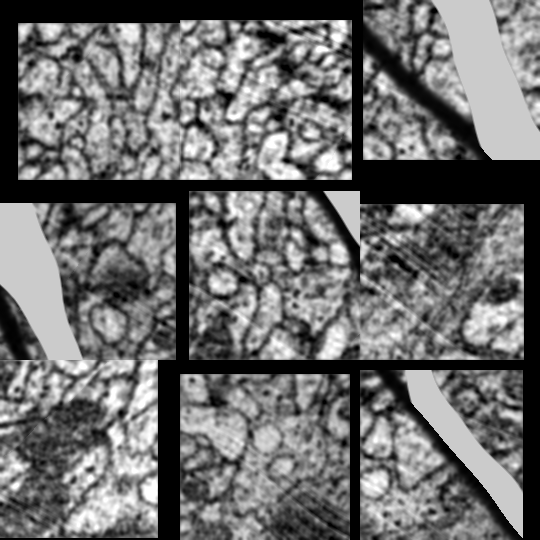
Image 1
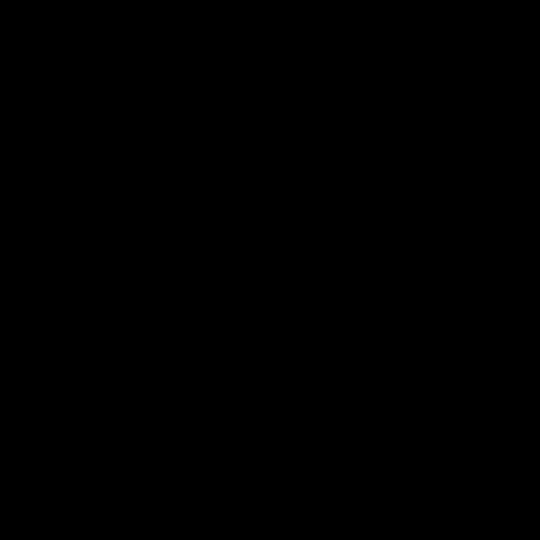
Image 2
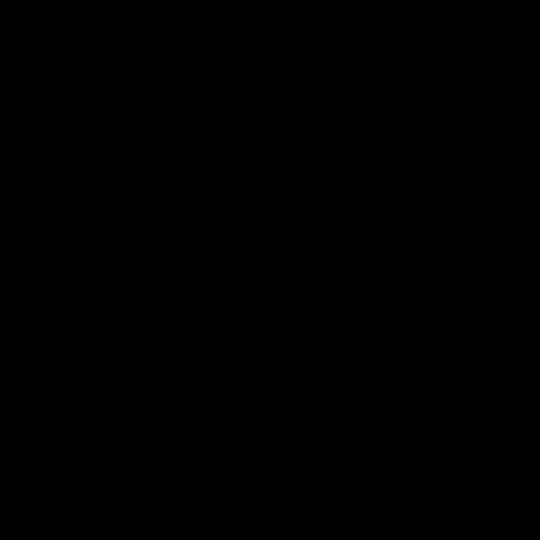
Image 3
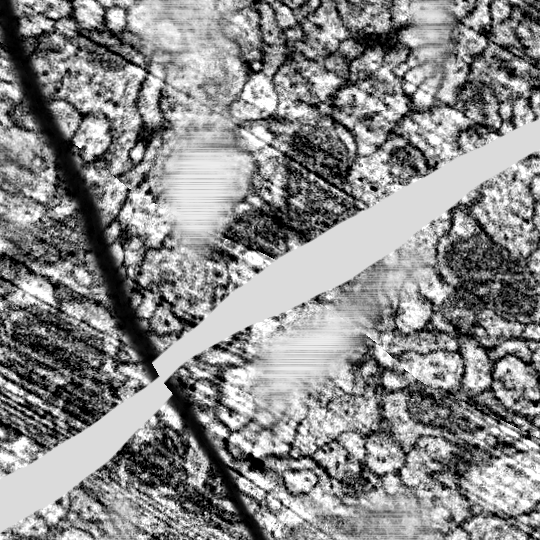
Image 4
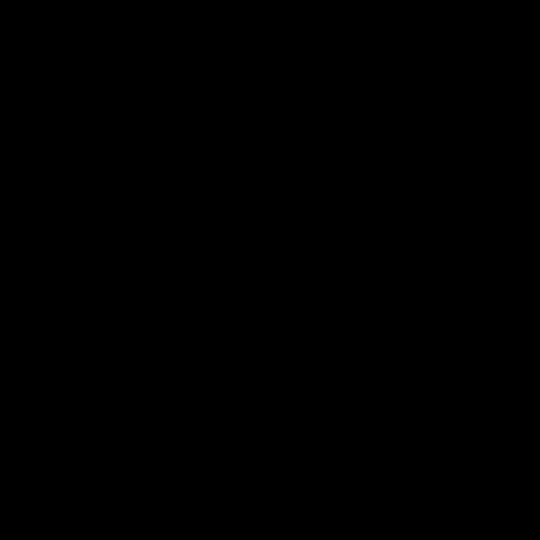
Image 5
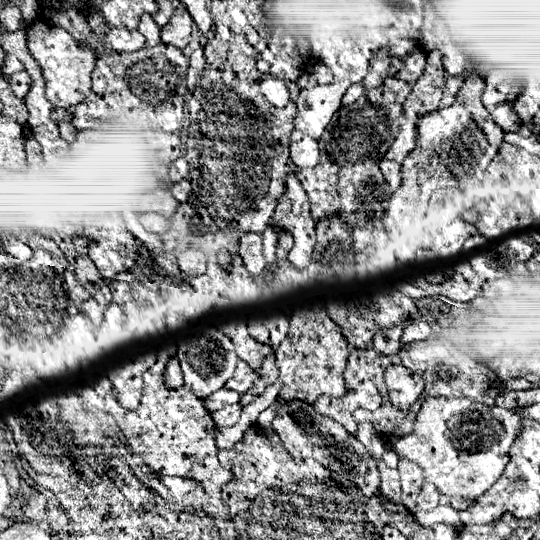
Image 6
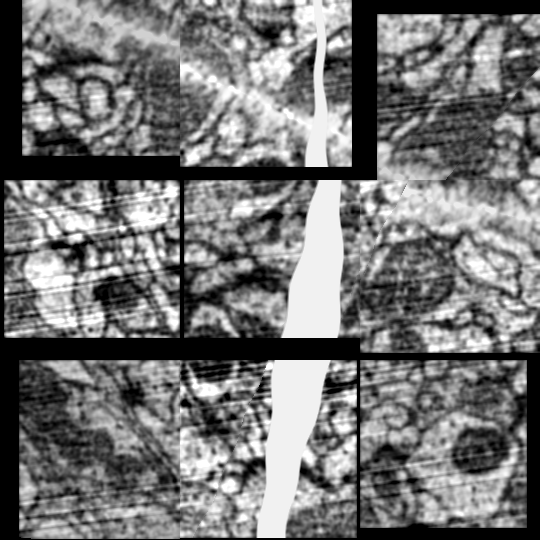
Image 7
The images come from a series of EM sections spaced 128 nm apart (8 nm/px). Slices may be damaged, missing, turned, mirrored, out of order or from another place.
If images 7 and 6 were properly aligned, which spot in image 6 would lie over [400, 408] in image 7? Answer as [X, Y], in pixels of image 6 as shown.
[375, 386]

